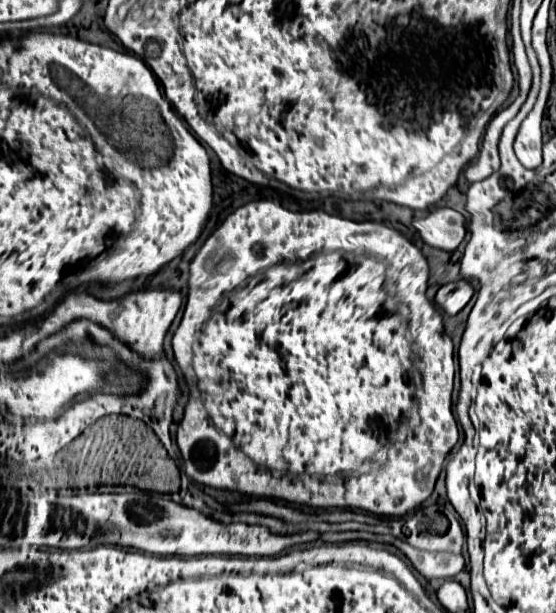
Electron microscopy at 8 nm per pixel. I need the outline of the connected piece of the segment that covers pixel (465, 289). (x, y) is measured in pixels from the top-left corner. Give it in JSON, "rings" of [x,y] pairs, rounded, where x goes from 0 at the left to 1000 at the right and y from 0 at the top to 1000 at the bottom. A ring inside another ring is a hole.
{"rings":[[[822,455],[815,462],[804,462],[786,478],[786,494],[797,501],[800,511],[822,514],[851,485],[854,471],[851,462],[840,455]]]}

